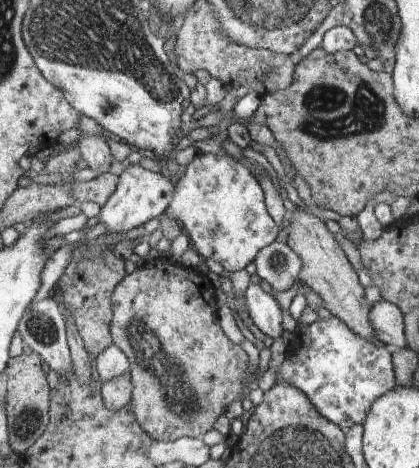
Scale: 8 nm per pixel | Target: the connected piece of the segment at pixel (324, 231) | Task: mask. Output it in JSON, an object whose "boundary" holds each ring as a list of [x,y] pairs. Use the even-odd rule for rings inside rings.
{"boundary":[[[296,207],[296,210],[289,216],[289,223],[287,244],[303,259],[303,271],[298,277],[299,281],[305,283],[320,296],[325,303],[325,308],[330,310],[333,316],[347,323],[351,331],[375,346],[381,343],[369,319],[372,305],[367,305],[365,301],[365,287],[359,283],[359,275],[355,273],[351,261],[347,259],[345,251],[341,249],[335,235],[325,225],[325,221],[321,221],[317,215],[309,211]]]}

